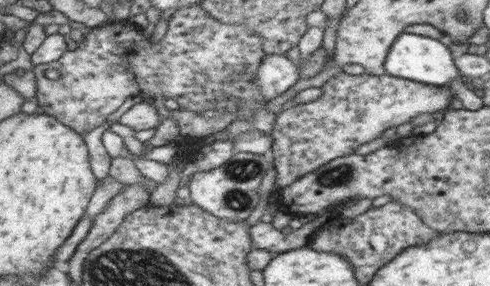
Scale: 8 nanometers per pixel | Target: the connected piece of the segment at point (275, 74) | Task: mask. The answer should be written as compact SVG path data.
M267 56L255 73L255 86L265 101L273 100L299 79L299 68L286 56Z

